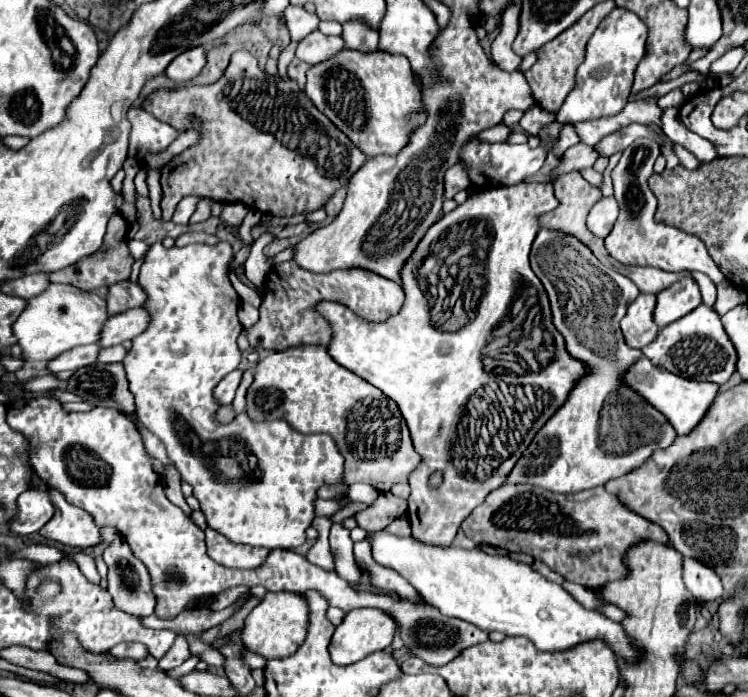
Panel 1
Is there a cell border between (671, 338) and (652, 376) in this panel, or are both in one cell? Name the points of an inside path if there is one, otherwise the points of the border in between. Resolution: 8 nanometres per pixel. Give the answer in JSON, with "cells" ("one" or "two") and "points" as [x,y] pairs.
{"cells":"two","points":[[643,356],[647,357],[654,365],[664,367],[670,373],[681,375],[684,379],[710,382],[719,386]]}

